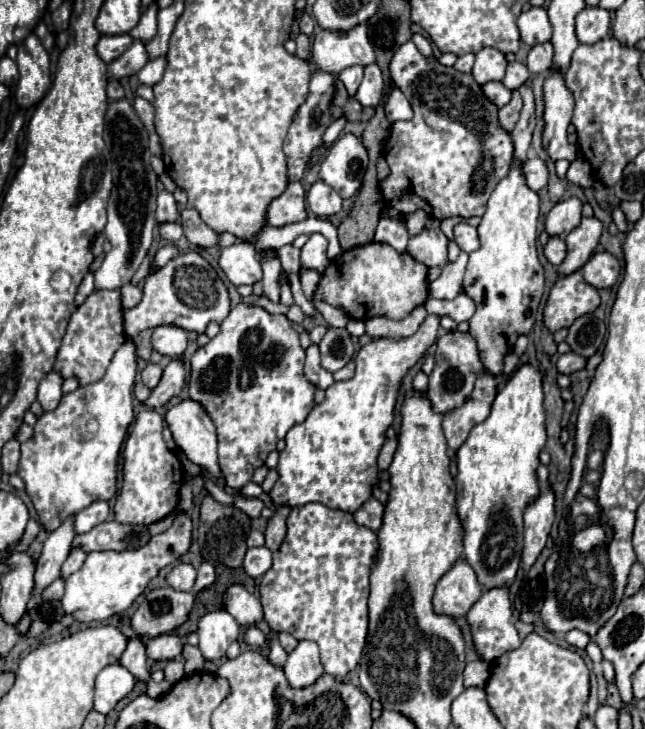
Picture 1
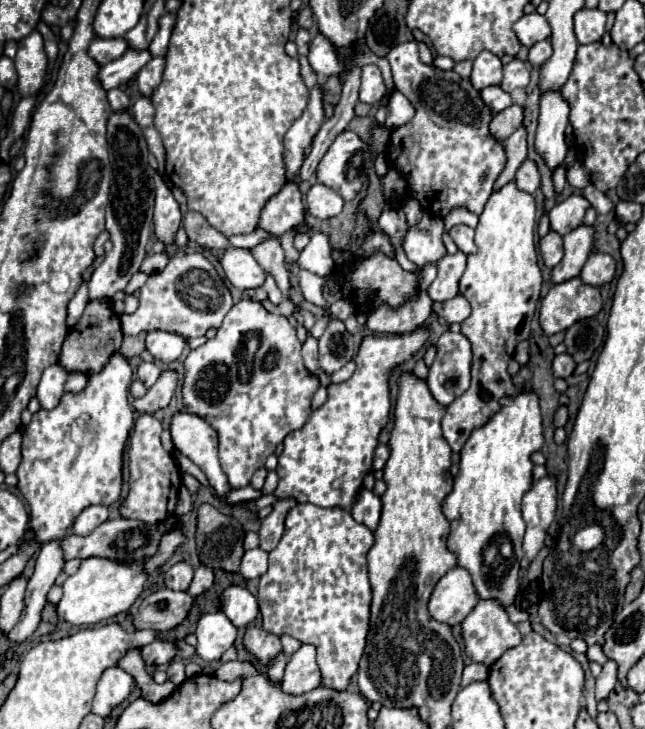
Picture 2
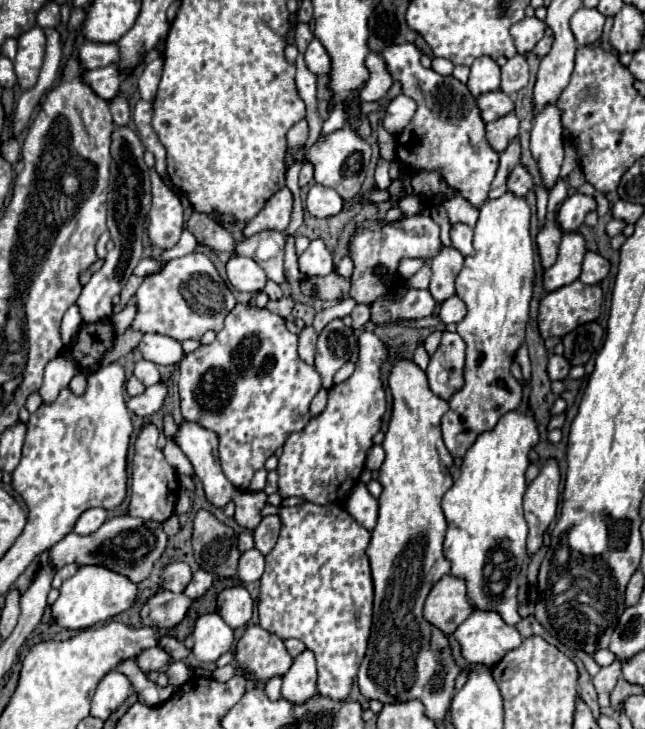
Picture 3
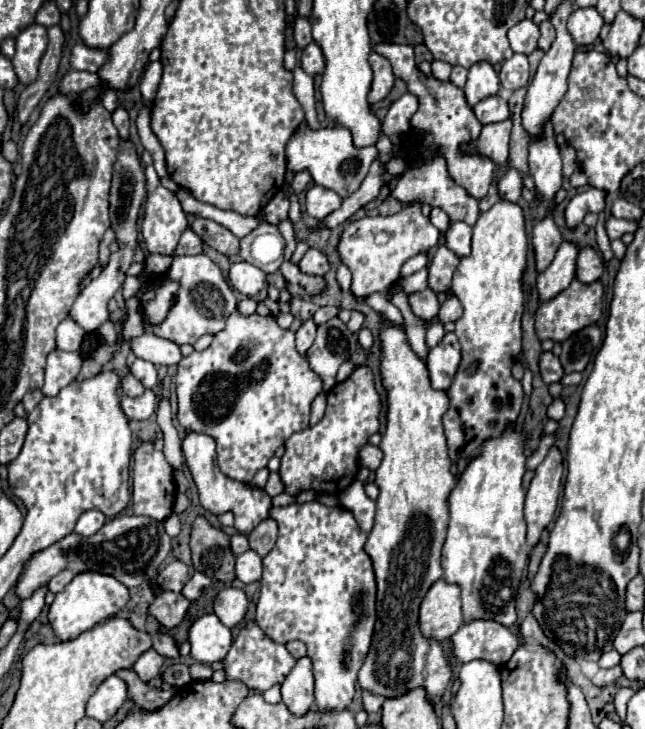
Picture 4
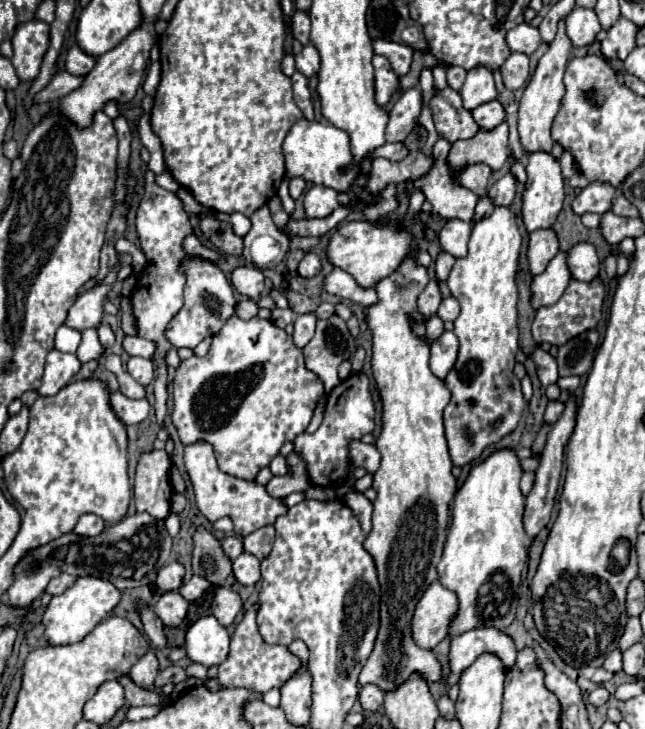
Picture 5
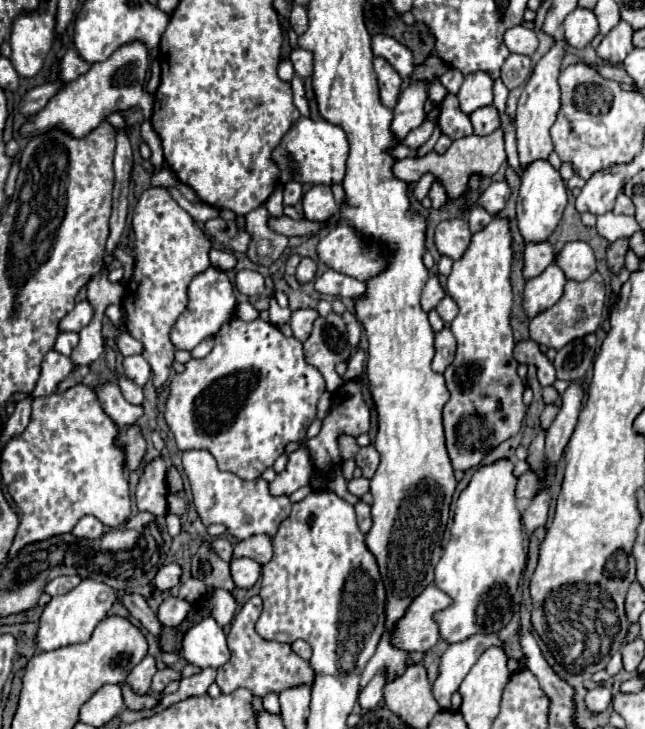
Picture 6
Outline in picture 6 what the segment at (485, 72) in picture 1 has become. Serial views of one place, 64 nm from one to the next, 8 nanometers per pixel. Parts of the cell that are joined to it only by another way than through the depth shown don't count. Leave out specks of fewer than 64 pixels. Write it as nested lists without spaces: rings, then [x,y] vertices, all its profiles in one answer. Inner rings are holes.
[[[472,72],[464,78],[456,96],[460,110],[470,116],[474,110],[492,104],[492,78],[484,72]]]

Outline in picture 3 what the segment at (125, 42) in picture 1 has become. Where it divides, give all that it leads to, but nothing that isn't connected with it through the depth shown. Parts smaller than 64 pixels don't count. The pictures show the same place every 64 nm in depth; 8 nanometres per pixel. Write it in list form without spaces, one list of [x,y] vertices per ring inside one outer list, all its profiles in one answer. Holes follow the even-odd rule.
[[[84,40],[78,48],[76,48],[76,58],[80,62],[82,68],[86,70],[96,70],[96,68],[104,68],[110,66],[118,60],[118,48],[116,44],[96,44],[90,40]]]

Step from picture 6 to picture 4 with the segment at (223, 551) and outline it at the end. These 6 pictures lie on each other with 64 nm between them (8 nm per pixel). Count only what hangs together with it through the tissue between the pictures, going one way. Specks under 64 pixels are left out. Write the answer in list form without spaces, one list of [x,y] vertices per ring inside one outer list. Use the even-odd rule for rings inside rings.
[[[234,534],[230,538],[230,548],[232,548],[232,554],[234,556],[240,556],[242,552],[248,550],[248,538],[244,534]]]

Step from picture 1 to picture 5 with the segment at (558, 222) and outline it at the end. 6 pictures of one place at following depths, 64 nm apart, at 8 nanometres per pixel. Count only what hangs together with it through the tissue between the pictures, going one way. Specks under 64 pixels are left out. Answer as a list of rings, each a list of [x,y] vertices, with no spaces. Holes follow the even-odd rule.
[[[590,182],[574,200],[572,210],[582,216],[584,212],[596,212],[596,214],[604,214],[610,210],[612,206],[612,198],[616,196],[616,186],[608,184],[608,182]]]

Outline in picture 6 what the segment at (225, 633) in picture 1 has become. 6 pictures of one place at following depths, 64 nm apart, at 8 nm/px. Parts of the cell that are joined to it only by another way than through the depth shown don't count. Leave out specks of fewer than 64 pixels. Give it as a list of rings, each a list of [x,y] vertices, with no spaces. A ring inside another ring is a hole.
[[[204,618],[186,632],[180,656],[198,668],[220,668],[230,660],[224,630],[214,618]]]

